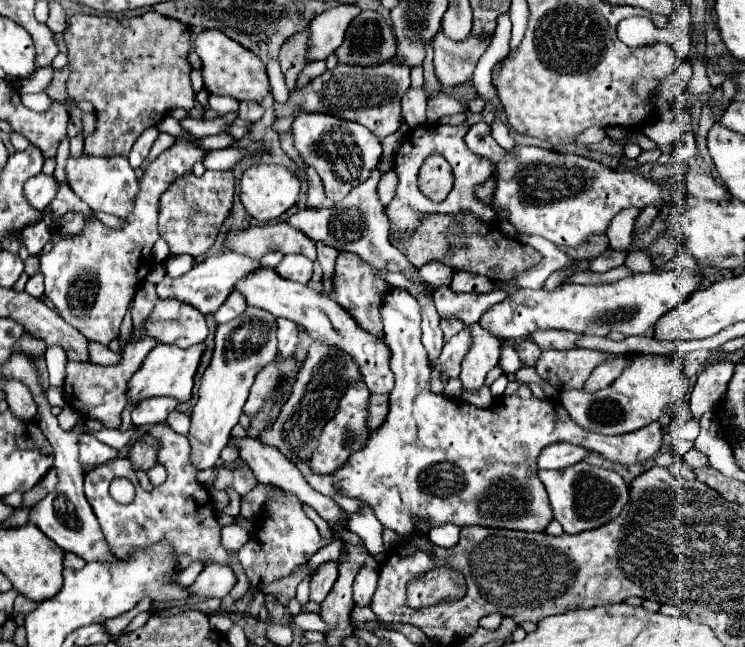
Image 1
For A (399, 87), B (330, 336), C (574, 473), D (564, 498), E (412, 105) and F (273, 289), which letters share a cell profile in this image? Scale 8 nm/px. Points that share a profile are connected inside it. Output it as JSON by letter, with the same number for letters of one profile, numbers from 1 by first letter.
{"A":1,"B":2,"C":3,"D":3,"E":4,"F":2}

